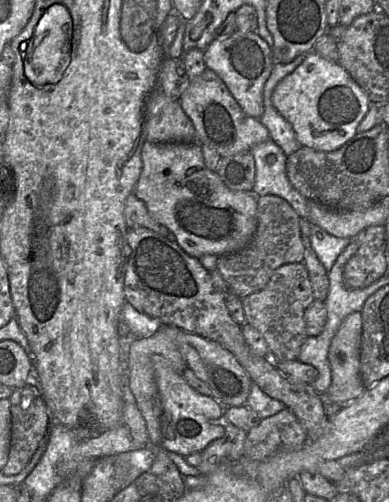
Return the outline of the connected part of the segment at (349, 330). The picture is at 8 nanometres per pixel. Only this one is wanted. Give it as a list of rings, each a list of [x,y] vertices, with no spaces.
[[[353,312],[333,337],[328,352],[332,382],[322,395],[323,402],[329,400],[344,406],[364,393],[360,374],[362,327],[362,312]]]

